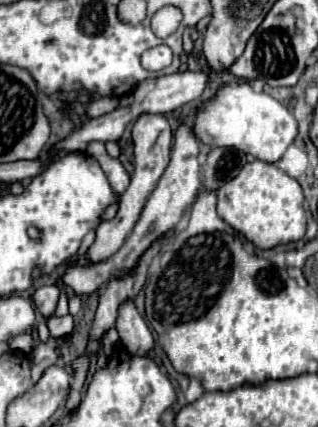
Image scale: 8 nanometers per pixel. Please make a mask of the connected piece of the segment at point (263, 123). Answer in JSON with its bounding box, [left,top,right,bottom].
[193,84,297,162]

